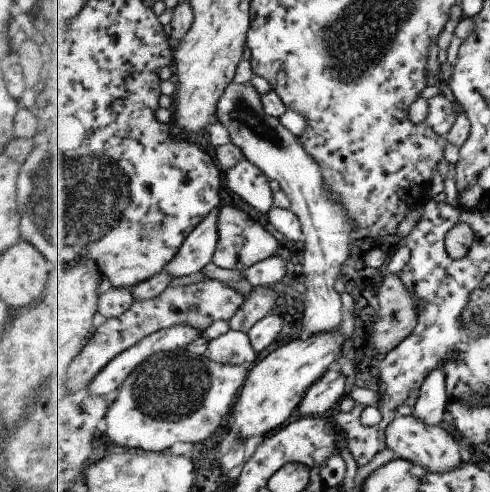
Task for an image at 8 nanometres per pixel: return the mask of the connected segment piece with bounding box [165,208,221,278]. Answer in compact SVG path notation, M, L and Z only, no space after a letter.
M215 208L205 220L186 238L186 242L179 248L165 270L177 278L201 272L207 264L213 261L217 244L219 242L219 230L217 230L217 218L220 208Z

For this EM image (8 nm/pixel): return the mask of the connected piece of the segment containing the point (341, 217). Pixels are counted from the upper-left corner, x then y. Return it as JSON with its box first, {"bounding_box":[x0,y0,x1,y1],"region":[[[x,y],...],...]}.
{"bounding_box":[218,83,362,334],"region":[[[250,83],[230,85],[223,99],[219,102],[218,120],[229,130],[232,143],[243,153],[246,159],[255,164],[270,180],[279,181],[283,191],[291,199],[290,209],[297,214],[305,233],[305,328],[309,334],[334,331],[342,325],[342,297],[335,290],[337,278],[351,256],[351,245],[362,241],[357,235],[356,223],[350,218],[340,198],[326,185],[319,165],[313,156],[306,152],[281,120],[266,114],[262,95]]]}

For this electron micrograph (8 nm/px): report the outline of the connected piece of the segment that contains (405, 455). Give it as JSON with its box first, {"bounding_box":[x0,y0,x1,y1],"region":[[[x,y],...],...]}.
{"bounding_box":[386,415,461,473],"region":[[[416,415],[397,416],[386,431],[387,447],[396,459],[406,459],[425,466],[435,473],[445,473],[458,467],[461,462],[459,446],[455,438],[439,425],[422,422]]]}

